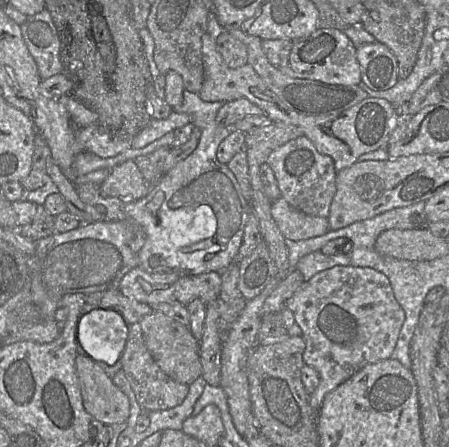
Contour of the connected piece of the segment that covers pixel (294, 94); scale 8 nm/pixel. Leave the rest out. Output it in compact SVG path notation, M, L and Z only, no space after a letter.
M228 29L224 31L229 31L246 46L247 64L254 68L267 87L301 115L307 117L337 116L369 97L358 85L334 85L317 80L290 77L268 61L262 49L261 38L248 35L243 29Z

